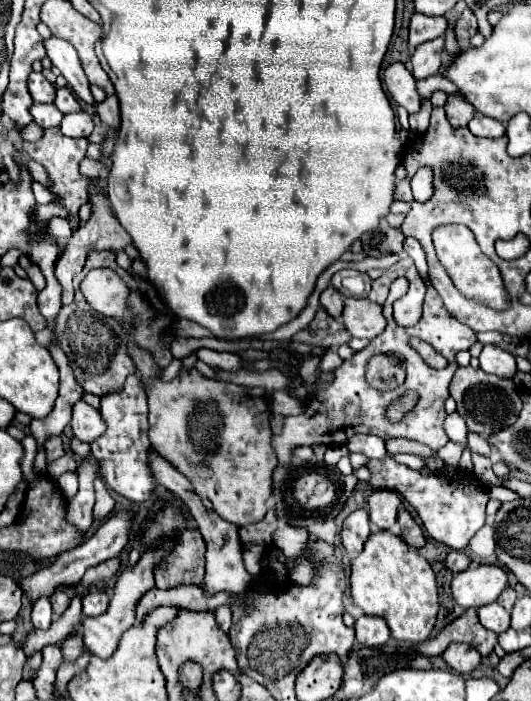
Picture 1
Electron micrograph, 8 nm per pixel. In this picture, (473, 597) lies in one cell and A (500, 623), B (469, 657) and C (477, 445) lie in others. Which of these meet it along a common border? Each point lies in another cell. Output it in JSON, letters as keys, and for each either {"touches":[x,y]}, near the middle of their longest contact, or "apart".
{"A":{"touches":[486,604]},"B":"apart","C":"apart"}

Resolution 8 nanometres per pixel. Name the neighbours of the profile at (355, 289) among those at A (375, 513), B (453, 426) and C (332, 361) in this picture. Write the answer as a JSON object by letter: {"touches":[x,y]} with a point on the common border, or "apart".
{"A":"apart","B":"apart","C":"apart"}

